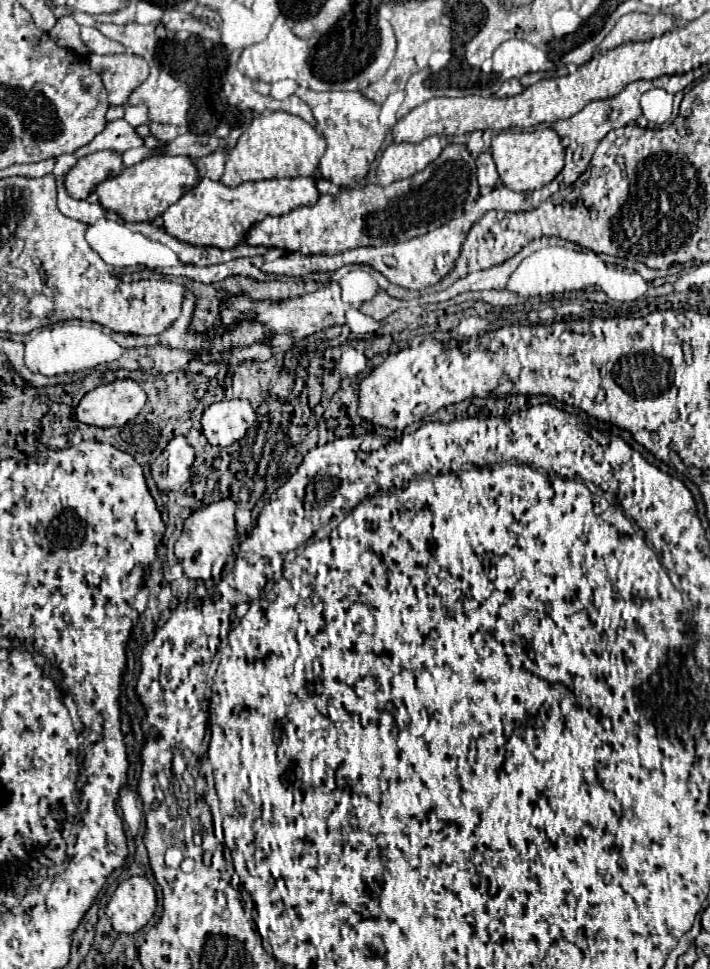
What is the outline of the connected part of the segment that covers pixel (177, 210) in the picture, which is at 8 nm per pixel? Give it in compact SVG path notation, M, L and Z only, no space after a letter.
M203 177L193 189L189 189L177 203L169 205L161 215L163 229L175 239L197 245L197 247L219 247L233 249L243 243L245 231L263 221L269 215L285 215L301 205L313 205L319 199L313 177L295 177L295 179L265 179L265 181L247 181L237 187L227 187L221 181L211 181Z

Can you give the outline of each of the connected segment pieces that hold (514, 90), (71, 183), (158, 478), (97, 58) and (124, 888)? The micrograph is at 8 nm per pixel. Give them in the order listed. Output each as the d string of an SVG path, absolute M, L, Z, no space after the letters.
M509 79L509 81L505 81L503 85L501 85L501 89L495 93L497 97L511 97L511 95L519 95L523 91L523 87L521 87L521 83L519 83L519 79Z
M97 151L87 157L81 157L65 173L65 191L73 199L87 199L93 189L109 177L115 177L123 171L121 155L115 151Z
M175 437L169 441L165 451L151 465L151 475L159 491L177 491L191 477L193 465L193 447L185 437Z
M133 53L121 55L89 55L89 67L97 71L109 93L109 103L113 107L125 105L129 95L147 79L149 65L143 57Z
M145 877L123 881L111 895L105 915L119 933L135 933L149 923L157 909L155 889Z

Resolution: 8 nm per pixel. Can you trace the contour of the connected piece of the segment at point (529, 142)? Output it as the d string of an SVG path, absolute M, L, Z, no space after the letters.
M553 129L503 131L497 133L491 141L491 155L503 185L509 187L511 191L521 191L521 193L531 193L551 183L563 169L563 161L565 161L563 151L565 149L561 145L561 139Z

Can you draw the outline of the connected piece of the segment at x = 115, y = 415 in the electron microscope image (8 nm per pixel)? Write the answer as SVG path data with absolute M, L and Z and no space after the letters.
M117 379L89 391L75 413L87 425L121 427L143 411L145 401L145 391L133 379Z

